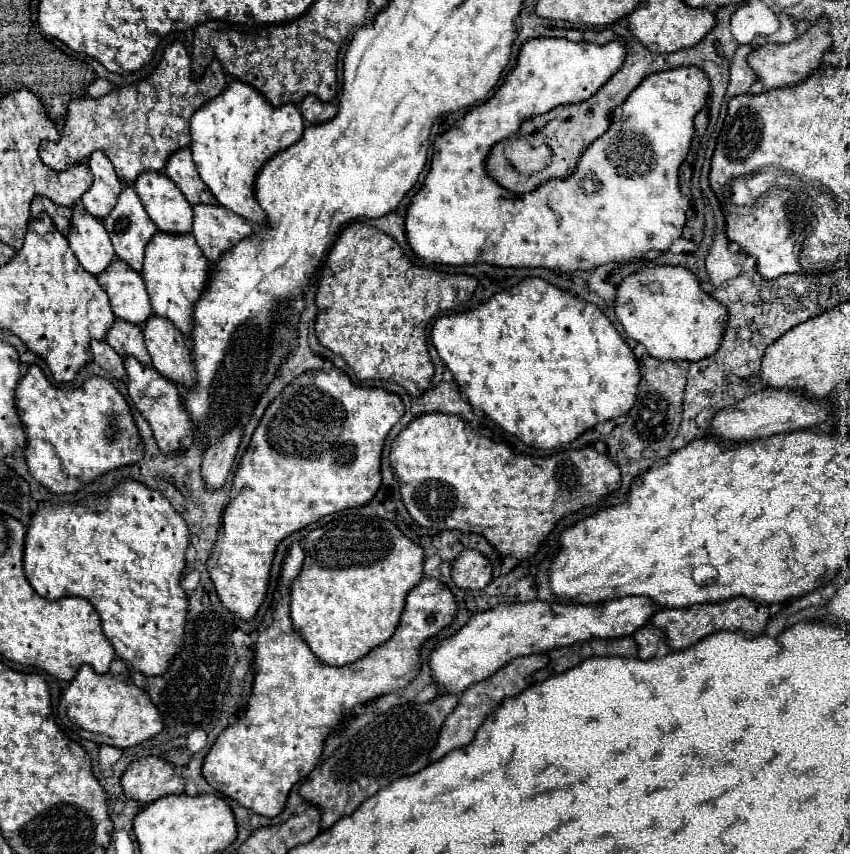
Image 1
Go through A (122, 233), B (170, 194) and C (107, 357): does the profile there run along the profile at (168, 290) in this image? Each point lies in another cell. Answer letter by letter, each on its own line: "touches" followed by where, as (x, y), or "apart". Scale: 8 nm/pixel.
A: touches (144, 251)
B: touches (174, 233)
C: apart

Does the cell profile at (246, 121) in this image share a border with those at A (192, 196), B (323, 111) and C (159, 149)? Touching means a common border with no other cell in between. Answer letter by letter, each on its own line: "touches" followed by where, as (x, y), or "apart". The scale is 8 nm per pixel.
A: touches (200, 177)
B: touches (301, 114)
C: touches (200, 108)

